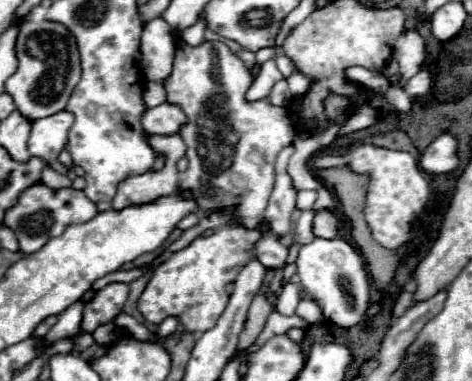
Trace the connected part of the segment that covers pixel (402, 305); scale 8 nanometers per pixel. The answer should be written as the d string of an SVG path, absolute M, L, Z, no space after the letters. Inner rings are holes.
M401 293L399 295L399 299L397 299L397 303L395 303L395 307L393 307L393 315L403 315L409 307L411 307L411 303L413 303L413 293Z

